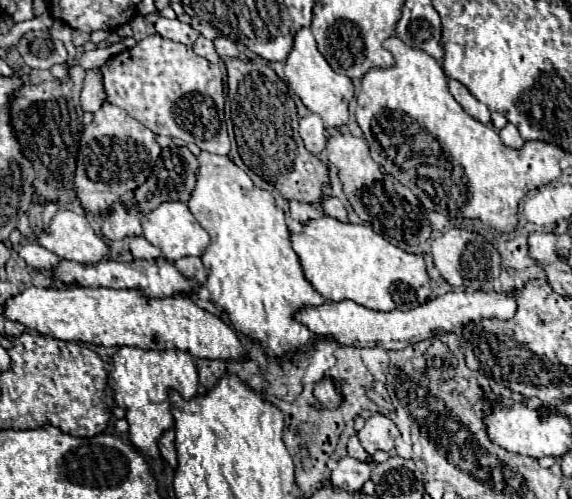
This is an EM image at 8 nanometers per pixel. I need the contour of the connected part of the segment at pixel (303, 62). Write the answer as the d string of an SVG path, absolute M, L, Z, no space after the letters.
M301 28L295 34L293 48L285 60L285 80L289 88L301 98L301 102L315 114L319 114L327 128L339 128L347 122L347 106L353 98L353 84L345 74L333 72L327 60L317 50L317 42L313 38L311 28Z

